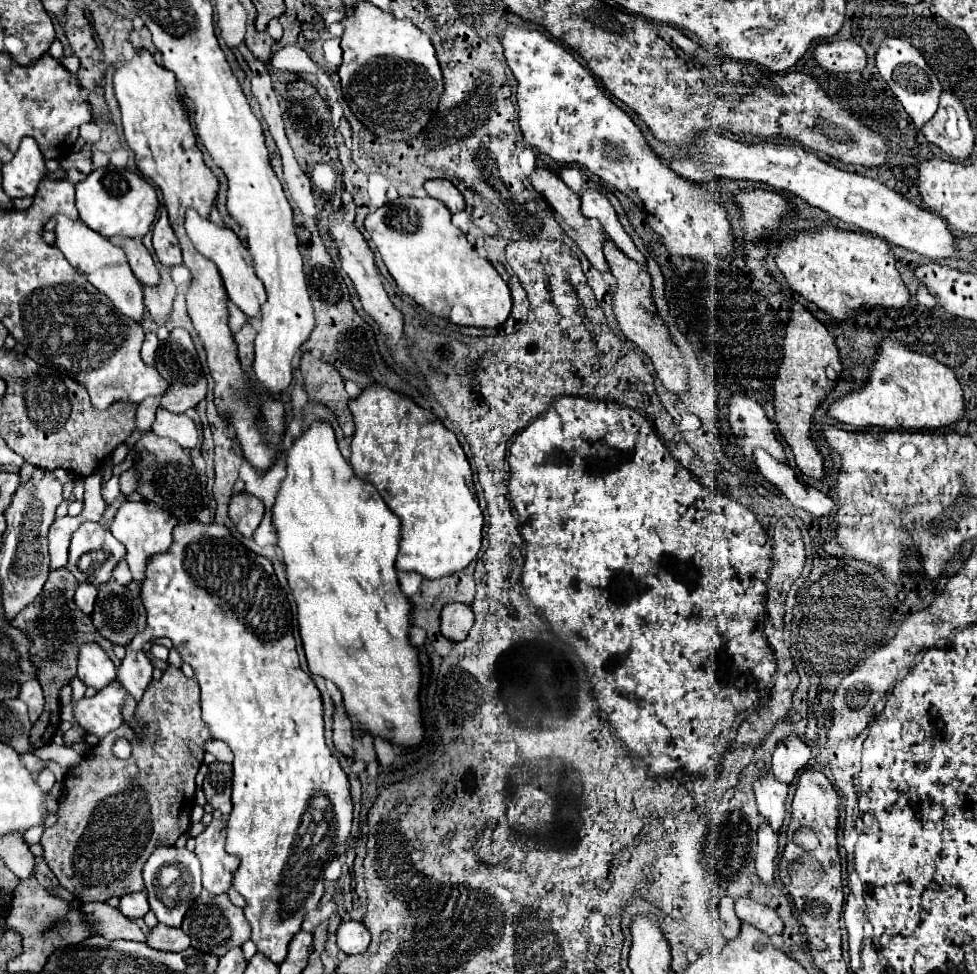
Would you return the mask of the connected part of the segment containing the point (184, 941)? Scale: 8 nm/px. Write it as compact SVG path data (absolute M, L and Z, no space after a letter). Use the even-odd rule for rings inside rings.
M158 925L150 929L146 943L158 951L184 951L190 947L190 937L186 937L178 927Z

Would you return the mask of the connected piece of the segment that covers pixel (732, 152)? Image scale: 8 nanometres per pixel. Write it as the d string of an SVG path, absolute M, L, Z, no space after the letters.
M712 135L704 141L702 155L696 159L672 159L670 167L692 181L714 181L716 177L730 177L764 183L776 191L792 193L808 205L818 207L848 225L864 229L888 241L890 245L916 251L930 261L956 257L956 239L942 217L914 205L900 193L870 177L836 169L830 163L818 159L812 151L806 151L798 145L776 145L770 141L744 145L724 135Z

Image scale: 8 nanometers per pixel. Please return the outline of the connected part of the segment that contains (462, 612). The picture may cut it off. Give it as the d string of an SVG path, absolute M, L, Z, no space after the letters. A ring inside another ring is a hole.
M448 603L442 609L442 635L450 641L464 641L474 625L474 613L470 605Z

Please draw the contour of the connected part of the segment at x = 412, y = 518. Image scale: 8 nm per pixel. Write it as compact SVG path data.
M370 385L370 389L364 389L356 399L350 399L348 407L356 425L350 459L354 473L358 479L376 487L386 505L402 523L396 567L400 571L416 571L428 579L462 571L480 551L484 515L478 505L470 463L456 435L448 431L434 413L416 405L412 397L386 389L384 385Z

